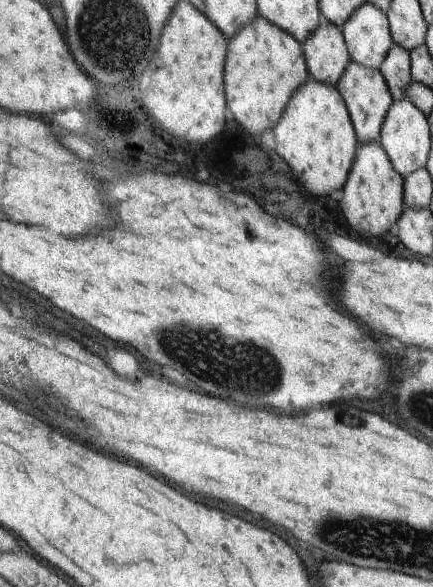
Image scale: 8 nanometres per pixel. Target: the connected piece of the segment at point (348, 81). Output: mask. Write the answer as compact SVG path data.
M353 59L345 75L336 86L345 97L360 144L380 141L383 125L395 102L393 93L390 91L388 82L381 70L362 65Z

